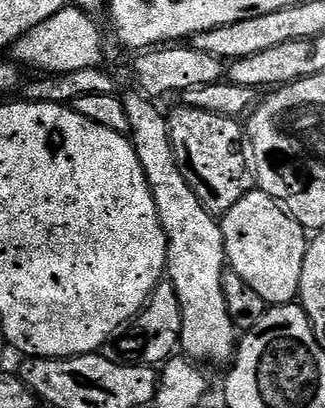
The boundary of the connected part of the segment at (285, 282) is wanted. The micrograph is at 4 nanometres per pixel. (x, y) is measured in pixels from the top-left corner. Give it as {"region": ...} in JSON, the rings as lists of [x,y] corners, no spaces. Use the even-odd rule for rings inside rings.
{"region":[[[251,191],[225,213],[220,224],[232,272],[255,289],[267,306],[291,304],[299,296],[308,248],[308,233],[300,222],[267,193]]]}

